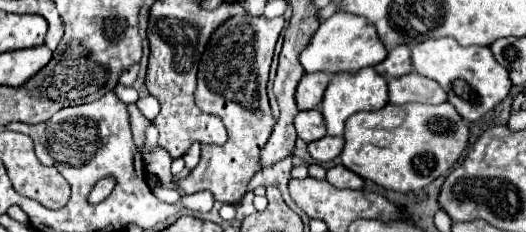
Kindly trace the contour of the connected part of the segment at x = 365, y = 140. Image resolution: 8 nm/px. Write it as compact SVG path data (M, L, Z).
M450 102L432 106L432 104L386 104L384 108L376 112L358 112L346 120L346 130L344 130L344 150L340 154L340 160L346 168L356 172L358 176L366 180L374 180L376 184L388 188L388 190L398 190L406 193L410 190L420 190L428 186L434 178L444 174L448 168L456 164L460 154L464 152L468 144L468 126L464 118L450 106Z

